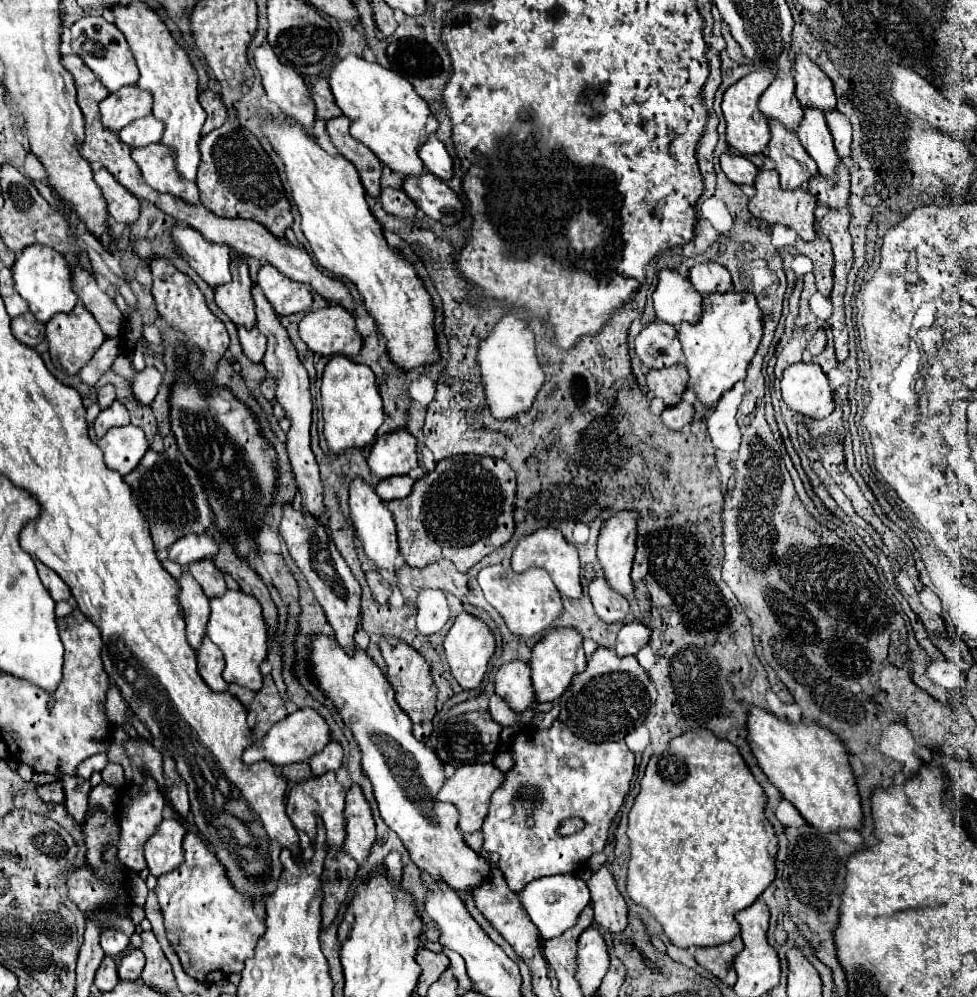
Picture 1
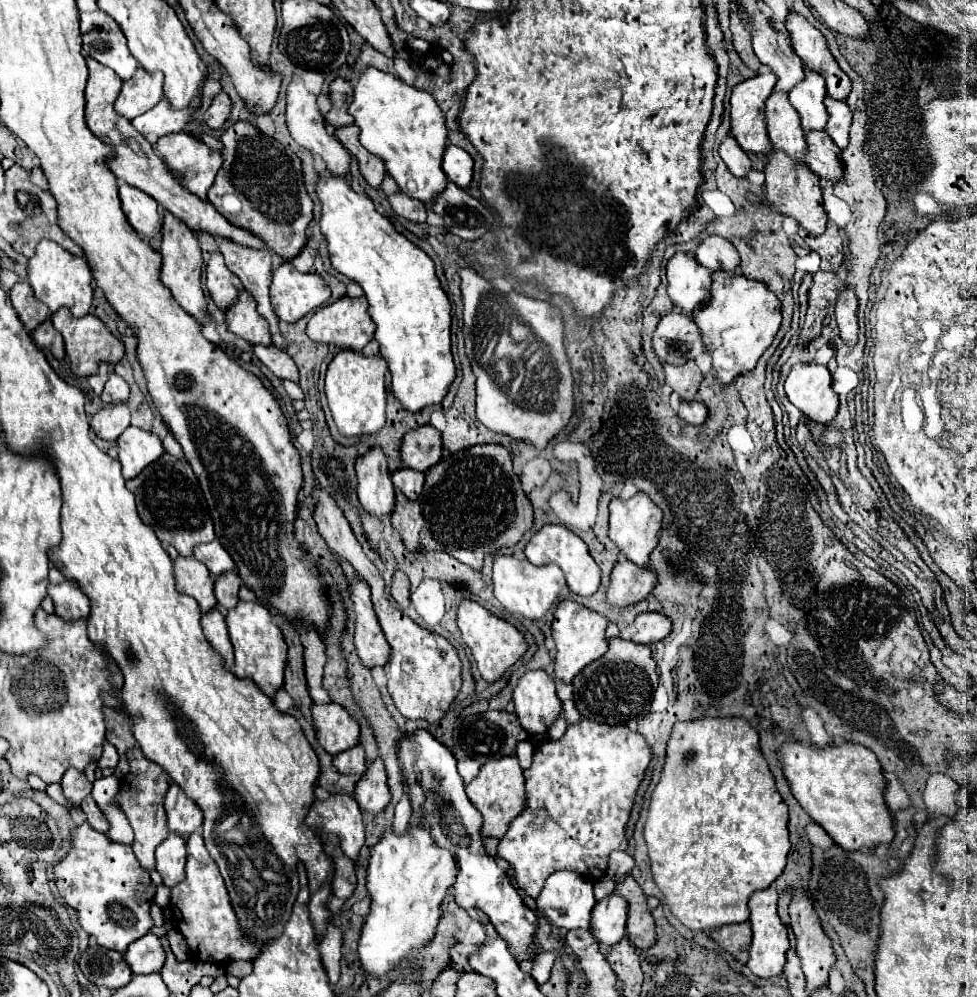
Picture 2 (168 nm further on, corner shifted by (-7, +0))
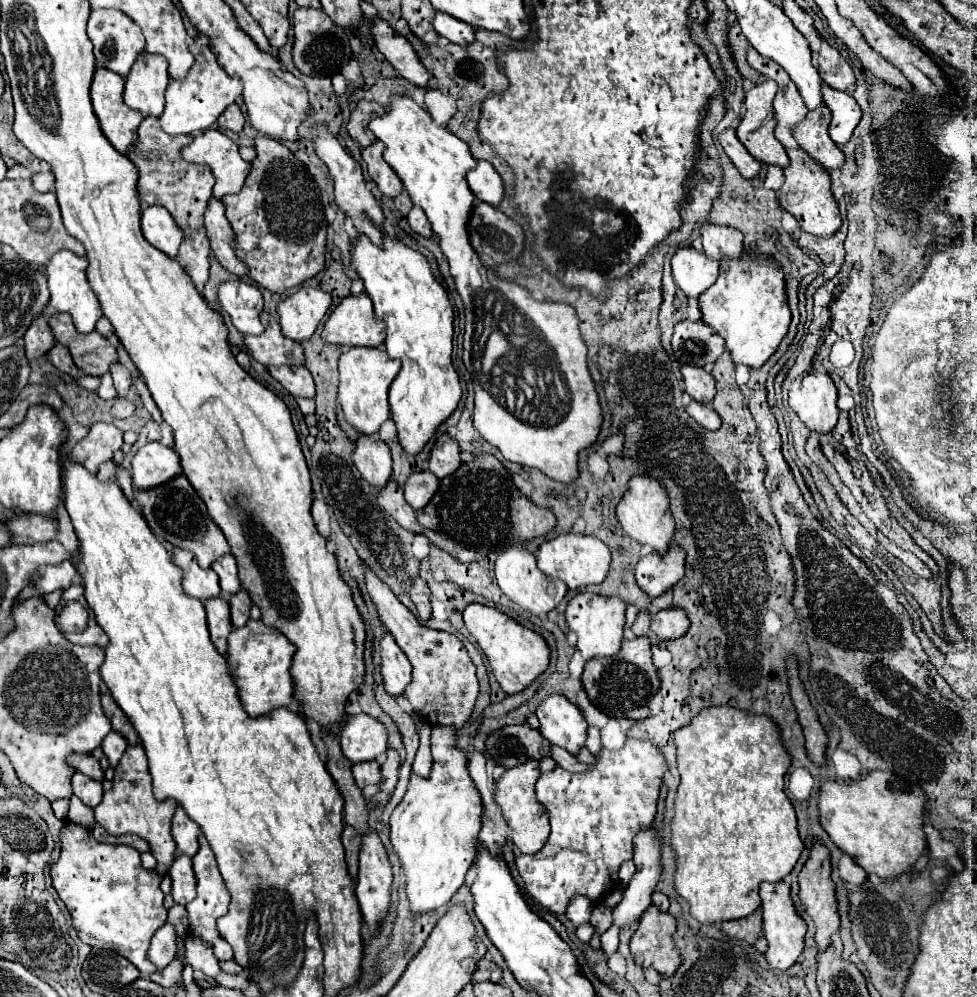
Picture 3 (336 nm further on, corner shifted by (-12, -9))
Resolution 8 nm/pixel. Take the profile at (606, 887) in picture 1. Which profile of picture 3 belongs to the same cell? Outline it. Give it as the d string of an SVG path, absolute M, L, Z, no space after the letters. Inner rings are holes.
M652 904L642 914L638 930L630 940L634 962L642 968L654 968L664 976L672 976L680 966L680 950L672 942L674 930L676 920Z

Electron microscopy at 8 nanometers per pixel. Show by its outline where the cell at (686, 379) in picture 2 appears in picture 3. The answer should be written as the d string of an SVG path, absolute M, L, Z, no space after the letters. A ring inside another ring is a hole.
M682 366L682 378L684 378L684 386L686 392L700 404L708 404L712 402L712 398L716 396L716 386L714 386L714 378L712 374L704 372L698 366Z

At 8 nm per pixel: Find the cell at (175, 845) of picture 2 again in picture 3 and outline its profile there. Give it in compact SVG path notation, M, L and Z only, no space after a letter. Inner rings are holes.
M184 854L176 856L168 874L172 878L172 896L176 904L188 904L190 900L196 898L196 878L192 870L192 858Z

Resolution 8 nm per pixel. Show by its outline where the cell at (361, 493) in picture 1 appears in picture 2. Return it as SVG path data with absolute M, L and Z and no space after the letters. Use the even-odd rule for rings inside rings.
M371 447L367 453L359 455L355 461L355 471L357 471L357 495L365 511L371 515L387 521L393 503L395 503L395 493L393 493L393 483L391 475L387 471L387 457L381 447Z

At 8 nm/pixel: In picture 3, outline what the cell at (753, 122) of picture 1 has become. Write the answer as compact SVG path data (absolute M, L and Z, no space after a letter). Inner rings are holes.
M764 80L762 84L754 86L750 92L746 92L746 98L744 98L744 104L746 104L746 114L736 130L740 142L744 144L744 148L758 160L758 162L764 162L764 164L776 164L776 166L788 166L788 156L786 156L786 150L784 146L774 138L774 126L776 126L776 120L774 120L774 112L772 112L772 100L778 92L778 86L772 82L772 80Z

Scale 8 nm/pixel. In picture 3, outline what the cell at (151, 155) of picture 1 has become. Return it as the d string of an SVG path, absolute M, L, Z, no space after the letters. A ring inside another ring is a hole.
M216 128L196 134L192 144L182 148L182 158L190 164L208 166L212 170L216 178L214 198L240 192L250 172L250 162L240 158L238 146Z

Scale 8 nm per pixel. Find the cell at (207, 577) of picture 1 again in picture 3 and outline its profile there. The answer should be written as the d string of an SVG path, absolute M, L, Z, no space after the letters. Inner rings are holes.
M240 590L240 592L236 592L236 596L230 598L230 616L232 616L234 628L240 628L246 624L248 614L250 614L250 606L252 606L252 600L246 590Z

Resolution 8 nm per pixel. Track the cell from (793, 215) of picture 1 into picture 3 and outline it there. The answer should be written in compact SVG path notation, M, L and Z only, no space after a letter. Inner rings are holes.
M786 148L786 154L790 158L790 164L788 164L788 168L784 168L784 184L776 192L782 210L790 212L800 222L800 228L808 234L814 234L814 236L836 234L836 230L842 226L842 218L840 218L838 206L836 206L836 202L832 198L832 192L830 192L828 172L822 166L818 166L800 148L796 148L796 150Z

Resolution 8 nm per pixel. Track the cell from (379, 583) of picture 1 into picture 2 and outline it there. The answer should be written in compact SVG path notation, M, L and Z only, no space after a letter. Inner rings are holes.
M395 571L395 575L393 575L391 597L399 603L401 609L407 609L411 605L411 599L409 599L409 577L403 571Z

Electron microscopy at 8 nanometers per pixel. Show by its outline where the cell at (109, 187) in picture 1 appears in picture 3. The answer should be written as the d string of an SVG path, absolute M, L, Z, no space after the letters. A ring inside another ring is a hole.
M144 204L140 224L142 224L144 238L154 248L162 250L170 258L174 258L178 254L178 248L180 248L180 242L184 240L184 236L164 206Z

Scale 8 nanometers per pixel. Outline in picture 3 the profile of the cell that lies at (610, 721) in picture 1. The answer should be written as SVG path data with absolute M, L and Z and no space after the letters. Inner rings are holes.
M634 638L624 640L622 650L610 658L594 658L584 666L582 686L590 702L610 718L628 718L644 720L650 716L648 702L660 690L660 674L652 664L650 640Z

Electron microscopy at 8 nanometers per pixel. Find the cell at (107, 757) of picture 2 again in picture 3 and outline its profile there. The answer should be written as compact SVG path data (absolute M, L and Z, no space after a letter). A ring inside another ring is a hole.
M112 730L112 732L104 738L104 742L102 742L102 750L104 750L104 754L106 754L106 758L108 758L108 762L110 762L112 768L118 764L120 756L124 754L126 748L128 748L126 740L124 740L118 732L114 732L114 730Z

